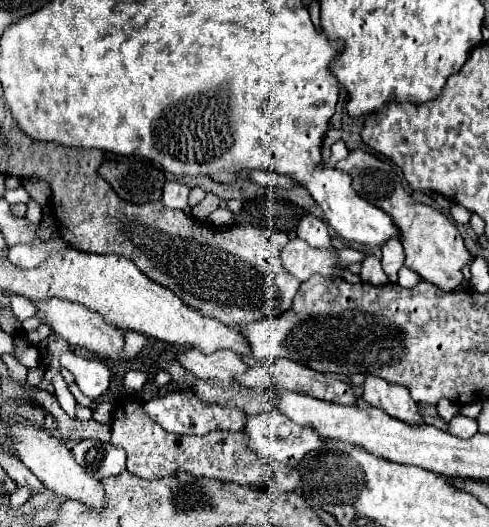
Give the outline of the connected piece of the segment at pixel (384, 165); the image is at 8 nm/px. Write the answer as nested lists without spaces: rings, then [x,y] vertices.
[[[351,151],[347,159],[337,163],[337,169],[341,169],[343,173],[347,173],[353,181],[355,191],[367,199],[371,205],[383,209],[387,215],[391,215],[391,219],[395,221],[395,225],[401,229],[401,245],[405,249],[405,265],[415,269],[425,281],[429,281],[431,285],[437,287],[437,291],[451,293],[455,291],[455,287],[463,281],[463,265],[471,259],[471,253],[467,251],[455,223],[445,217],[439,209],[429,207],[425,203],[417,203],[403,187],[403,183],[399,179],[395,179],[395,169],[391,163],[387,163],[385,159],[371,155],[367,151]]]

